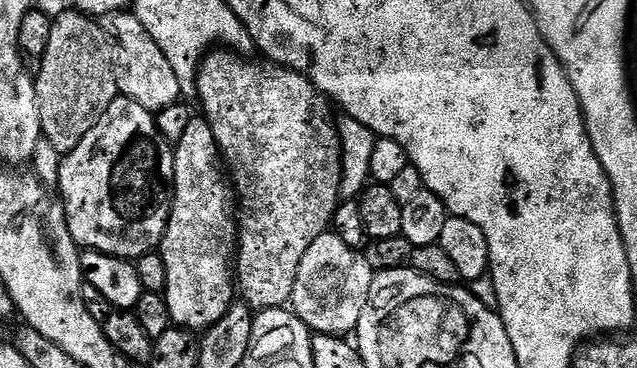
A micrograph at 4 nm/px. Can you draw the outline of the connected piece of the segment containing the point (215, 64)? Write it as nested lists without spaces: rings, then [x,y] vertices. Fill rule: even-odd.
[[[213,50],[199,61],[196,73],[196,96],[198,101],[200,100],[201,106],[204,107],[203,119],[208,121],[210,130],[214,134],[223,163],[230,173],[235,195],[238,197],[238,251],[234,257],[234,280],[238,285],[239,295],[240,292],[244,295],[241,296],[243,303],[253,310],[283,308],[291,301],[298,266],[302,262],[306,250],[310,250],[314,238],[318,238],[322,233],[329,231],[336,209],[342,203],[340,199],[342,146],[340,145],[340,135],[334,123],[334,116],[332,120],[333,105],[328,97],[322,95],[301,72],[294,72],[290,68],[282,68],[280,65],[271,62],[263,63],[251,64],[248,58],[231,50]]]

